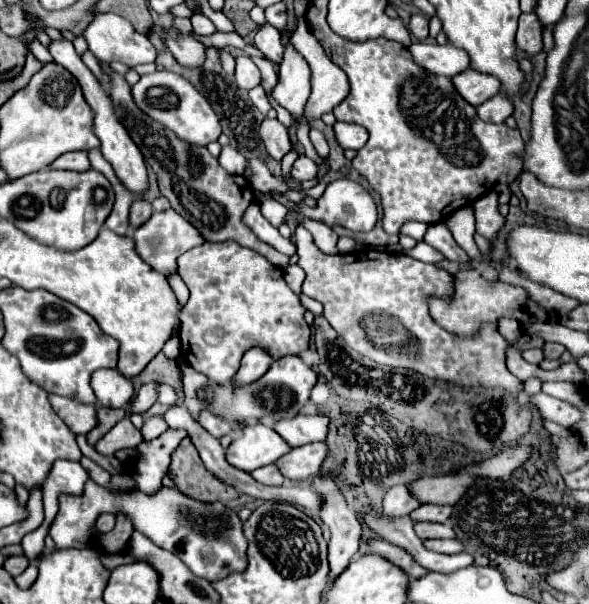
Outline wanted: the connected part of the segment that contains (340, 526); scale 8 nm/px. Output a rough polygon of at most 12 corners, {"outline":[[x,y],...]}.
{"outline":[[326,475],[320,517],[328,541],[328,587],[358,553],[362,525],[338,485]]}

